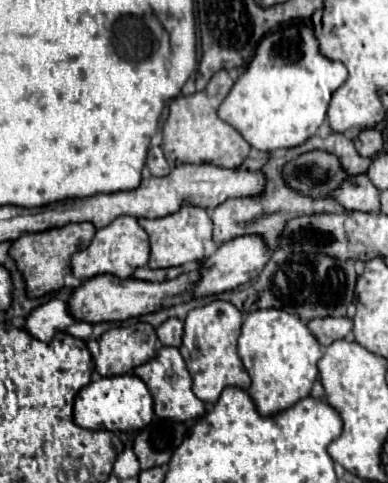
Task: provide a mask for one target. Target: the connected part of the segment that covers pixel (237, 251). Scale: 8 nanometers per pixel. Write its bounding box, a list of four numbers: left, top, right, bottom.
[196,234,270,296]

